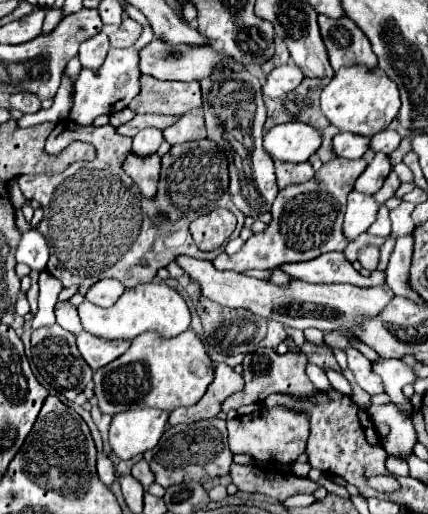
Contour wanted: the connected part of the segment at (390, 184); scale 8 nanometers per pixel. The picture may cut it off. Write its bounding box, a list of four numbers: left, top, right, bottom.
[374,171,400,205]

